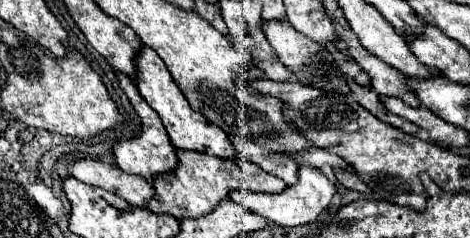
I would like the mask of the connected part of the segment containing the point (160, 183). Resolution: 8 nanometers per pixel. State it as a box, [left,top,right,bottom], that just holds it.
[148,151,286,221]

